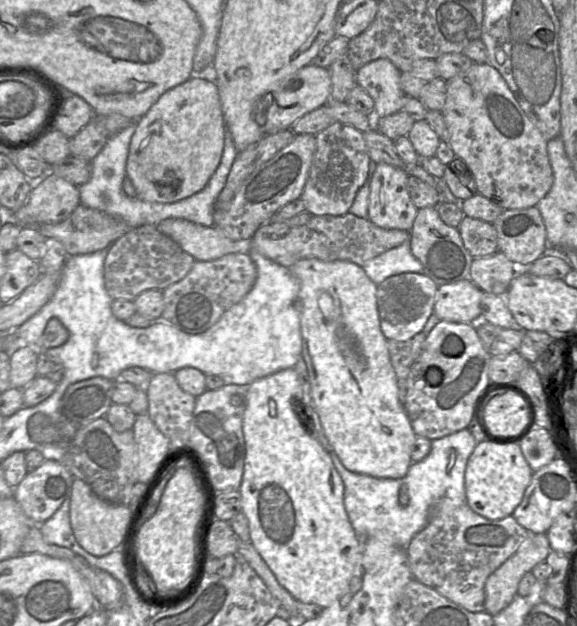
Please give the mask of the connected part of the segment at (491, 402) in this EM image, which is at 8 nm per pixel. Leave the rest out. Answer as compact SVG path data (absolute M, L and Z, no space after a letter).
M513 391L490 396L483 407L483 419L490 433L495 436L517 435L528 422L526 401Z

